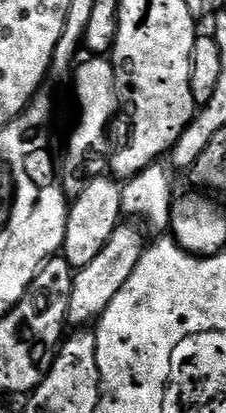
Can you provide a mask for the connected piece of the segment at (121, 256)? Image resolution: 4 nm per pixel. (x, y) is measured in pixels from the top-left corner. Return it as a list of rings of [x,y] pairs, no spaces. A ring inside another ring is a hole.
[[[120,222],[113,237],[105,241],[105,249],[101,249],[101,253],[97,253],[97,257],[93,257],[89,265],[80,267],[74,272],[73,293],[69,293],[69,309],[67,310],[67,323],[72,328],[83,329],[94,324],[99,316],[105,313],[109,301],[113,301],[113,297],[121,293],[121,285],[125,285],[129,277],[133,277],[133,269],[137,269],[143,256],[145,242],[143,243],[142,233],[131,223],[134,222]]]

